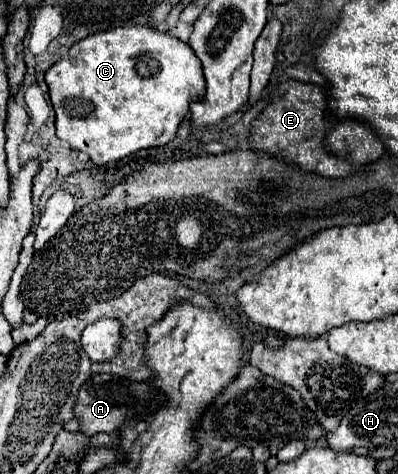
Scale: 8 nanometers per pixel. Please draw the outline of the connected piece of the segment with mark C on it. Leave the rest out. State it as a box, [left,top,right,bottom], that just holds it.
[46,25,204,165]

